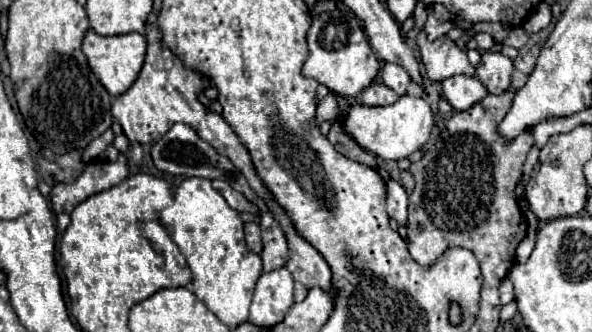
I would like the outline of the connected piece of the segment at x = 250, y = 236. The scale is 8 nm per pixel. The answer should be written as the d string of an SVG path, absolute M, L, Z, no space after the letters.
M245 222L245 240L253 252L261 252L261 234L257 222Z

